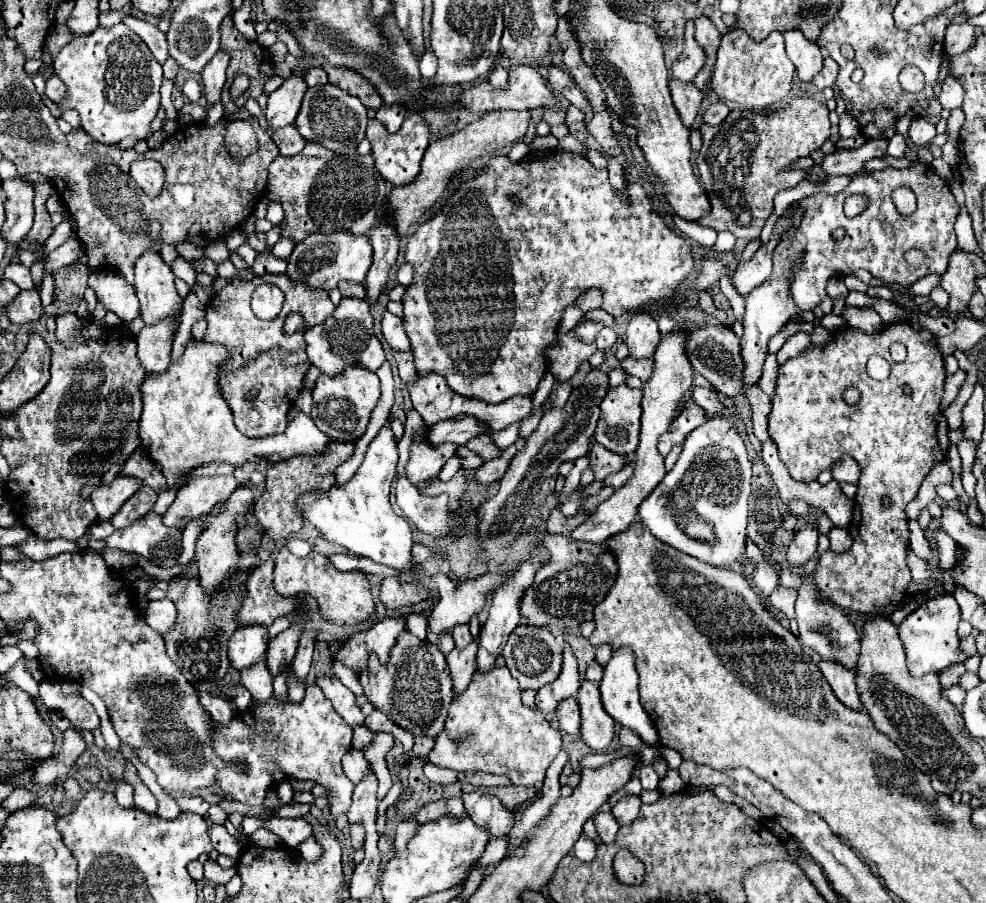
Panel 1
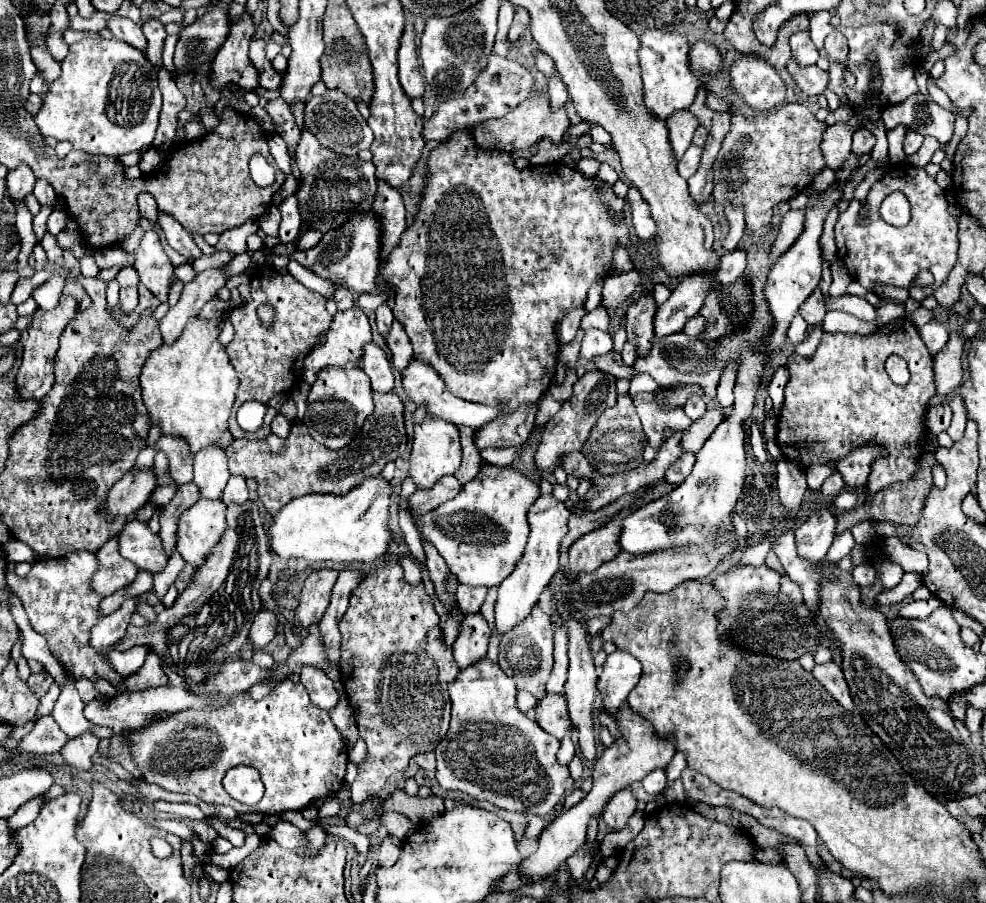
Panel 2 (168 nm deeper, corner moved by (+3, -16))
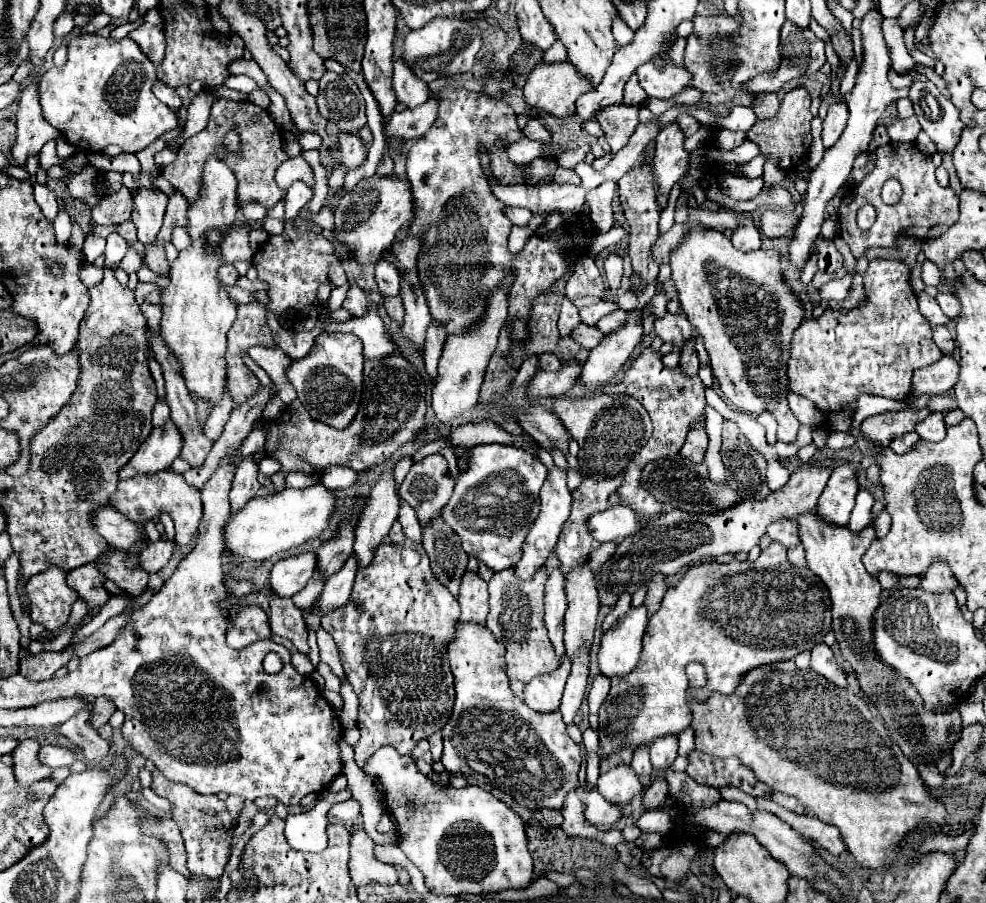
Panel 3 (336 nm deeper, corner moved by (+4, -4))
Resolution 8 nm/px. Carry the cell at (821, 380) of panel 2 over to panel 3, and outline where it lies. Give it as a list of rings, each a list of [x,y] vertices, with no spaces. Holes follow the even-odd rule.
[[[872,260],[864,274],[864,288],[868,300],[854,310],[826,310],[820,318],[810,318],[802,322],[790,342],[790,360],[788,360],[788,380],[790,392],[804,396],[816,404],[818,410],[826,416],[826,422],[832,414],[842,410],[856,412],[858,396],[872,394],[890,400],[906,400],[912,390],[912,372],[916,368],[930,366],[942,356],[940,348],[932,340],[930,322],[920,314],[916,294],[910,286],[910,272],[898,260]]]

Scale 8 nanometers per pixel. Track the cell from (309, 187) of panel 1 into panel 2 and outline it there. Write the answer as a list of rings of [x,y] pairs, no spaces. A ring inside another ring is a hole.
[[[293,104],[291,112],[295,116],[297,128],[301,130],[301,140],[297,146],[297,166],[301,170],[303,182],[299,186],[297,198],[299,198],[299,210],[301,218],[305,218],[311,228],[327,232],[331,228],[341,226],[347,222],[353,210],[365,212],[371,210],[375,192],[377,192],[377,178],[375,178],[375,166],[373,162],[363,162],[359,156],[339,156],[331,152],[329,148],[323,148],[315,136],[311,136],[307,130],[303,130],[303,108],[305,104]]]

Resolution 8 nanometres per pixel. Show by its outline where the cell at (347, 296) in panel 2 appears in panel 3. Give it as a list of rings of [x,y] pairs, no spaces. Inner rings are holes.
[[[332,264],[332,266],[330,266],[330,282],[332,282],[334,286],[344,286],[344,284],[348,282],[342,264]]]

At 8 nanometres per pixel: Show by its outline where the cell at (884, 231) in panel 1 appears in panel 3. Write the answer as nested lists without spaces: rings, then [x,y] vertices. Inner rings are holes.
[[[890,142],[876,150],[874,170],[852,190],[850,204],[848,204],[852,210],[852,220],[840,218],[840,236],[850,246],[854,258],[862,258],[866,254],[866,250],[878,248],[878,246],[880,248],[898,248],[896,246],[898,236],[916,238],[918,230],[926,230],[924,236],[934,238],[936,232],[946,230],[948,226],[952,226],[958,220],[958,198],[952,188],[942,188],[936,182],[934,170],[936,170],[936,166],[932,164],[932,158],[928,154],[922,154],[916,148],[916,144]],[[888,178],[896,178],[904,188],[900,202],[892,204],[892,206],[884,204],[880,198],[880,188]],[[864,204],[872,204],[878,212],[878,218],[870,230],[860,230],[856,226],[856,210]]]

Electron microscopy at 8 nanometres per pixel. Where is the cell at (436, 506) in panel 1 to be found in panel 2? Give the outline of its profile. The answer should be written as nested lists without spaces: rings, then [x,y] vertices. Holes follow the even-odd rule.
[[[485,464],[483,470],[463,486],[463,490],[449,500],[447,504],[439,506],[435,512],[429,512],[423,516],[419,526],[419,532],[423,538],[427,538],[439,554],[445,558],[449,570],[459,578],[461,584],[471,586],[499,586],[513,570],[519,558],[523,556],[523,548],[527,544],[529,536],[529,524],[527,524],[527,508],[539,498],[539,484],[525,474],[521,474],[513,466],[495,466]]]

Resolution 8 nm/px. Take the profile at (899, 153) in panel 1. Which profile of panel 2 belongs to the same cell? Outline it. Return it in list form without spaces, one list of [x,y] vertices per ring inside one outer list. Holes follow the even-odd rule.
[[[899,124],[899,126],[895,126],[893,130],[887,132],[887,138],[889,138],[889,158],[891,158],[893,164],[899,164],[899,162],[905,160],[905,152],[903,152],[905,132],[907,132],[905,124]]]

